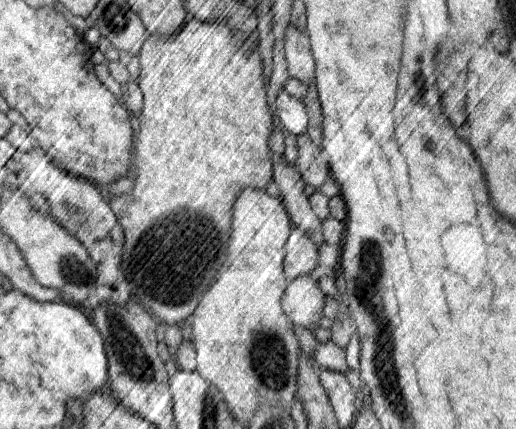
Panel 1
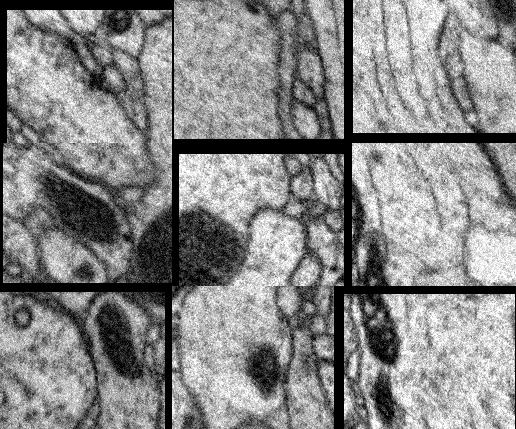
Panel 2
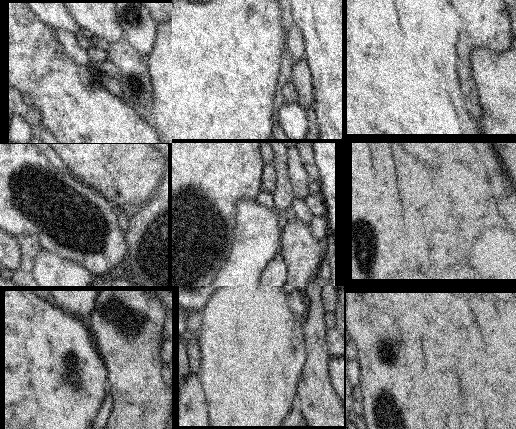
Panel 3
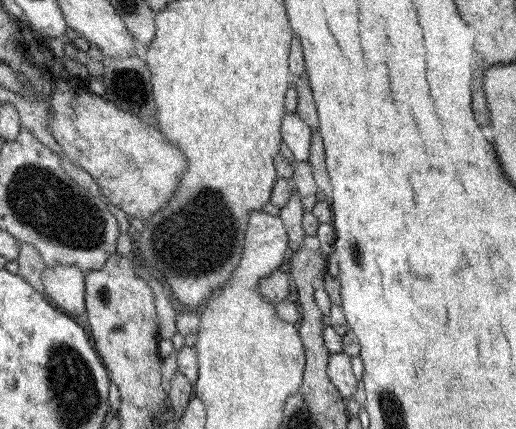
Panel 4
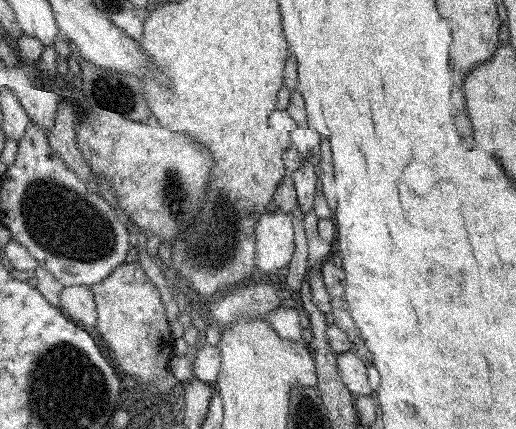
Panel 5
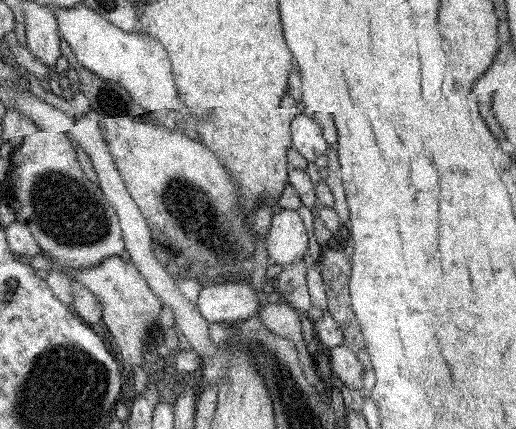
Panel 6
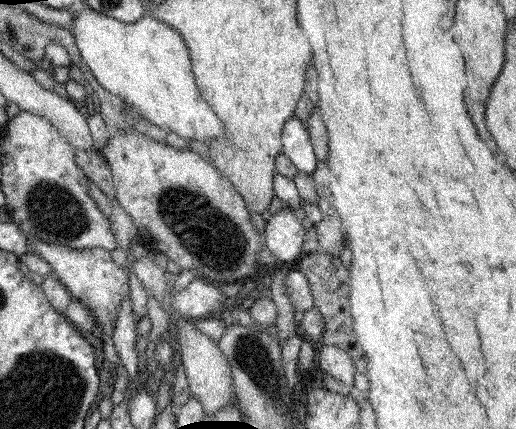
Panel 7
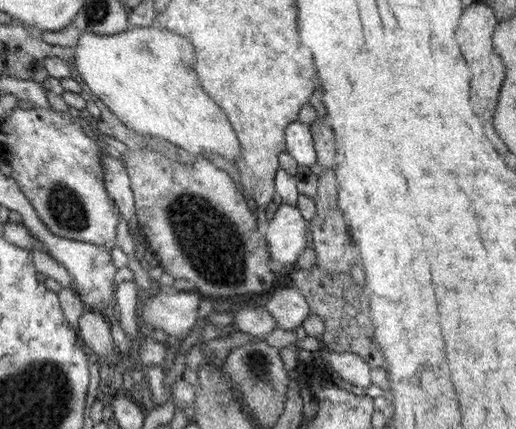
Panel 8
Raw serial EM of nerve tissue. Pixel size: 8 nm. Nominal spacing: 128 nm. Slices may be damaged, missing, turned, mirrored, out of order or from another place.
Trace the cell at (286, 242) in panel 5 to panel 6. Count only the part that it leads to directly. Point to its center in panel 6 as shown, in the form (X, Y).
(288, 239)

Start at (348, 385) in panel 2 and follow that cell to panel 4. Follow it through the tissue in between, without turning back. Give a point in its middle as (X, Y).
(339, 370)

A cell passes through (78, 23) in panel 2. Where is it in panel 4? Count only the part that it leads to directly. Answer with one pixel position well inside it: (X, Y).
(91, 15)

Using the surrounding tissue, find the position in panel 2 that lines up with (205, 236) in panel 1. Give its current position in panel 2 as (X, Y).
(210, 247)

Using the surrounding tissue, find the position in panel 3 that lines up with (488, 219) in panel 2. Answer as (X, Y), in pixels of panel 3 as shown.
(485, 215)

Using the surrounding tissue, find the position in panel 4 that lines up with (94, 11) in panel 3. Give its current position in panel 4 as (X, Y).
(85, 8)

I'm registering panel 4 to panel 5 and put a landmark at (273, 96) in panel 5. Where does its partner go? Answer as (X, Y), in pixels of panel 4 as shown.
(282, 100)

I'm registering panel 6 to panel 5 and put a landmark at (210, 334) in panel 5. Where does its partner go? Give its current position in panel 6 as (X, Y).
(207, 327)

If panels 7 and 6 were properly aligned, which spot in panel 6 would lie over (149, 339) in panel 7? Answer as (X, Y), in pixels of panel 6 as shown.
(164, 343)

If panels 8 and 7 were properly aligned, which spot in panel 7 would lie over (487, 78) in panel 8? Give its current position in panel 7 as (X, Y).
(482, 75)

